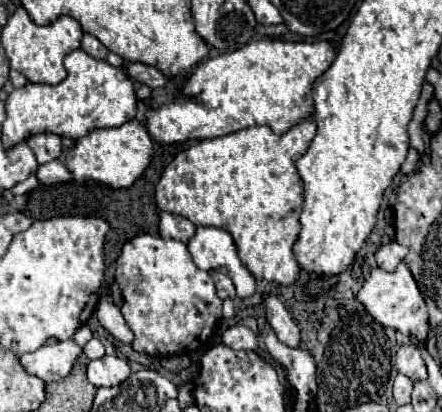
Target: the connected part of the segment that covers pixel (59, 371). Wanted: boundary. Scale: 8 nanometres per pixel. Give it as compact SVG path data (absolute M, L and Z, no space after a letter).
M68 339L44 345L34 353L24 353L20 357L20 363L30 375L36 375L50 383L68 377L80 353L82 353L80 345L74 339Z

